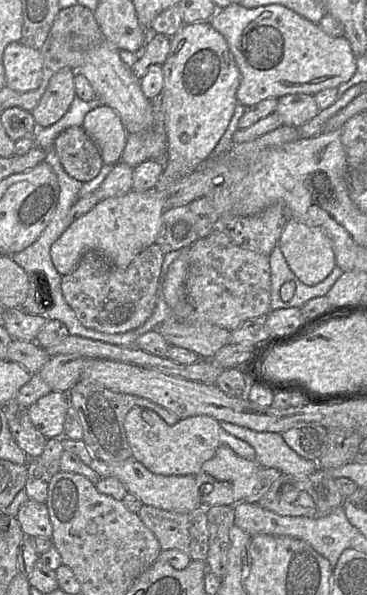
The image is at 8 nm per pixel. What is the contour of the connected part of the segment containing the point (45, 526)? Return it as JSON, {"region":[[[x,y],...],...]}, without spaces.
{"region":[[[28,499],[20,505],[16,519],[25,535],[51,539],[53,528],[45,503]]]}

